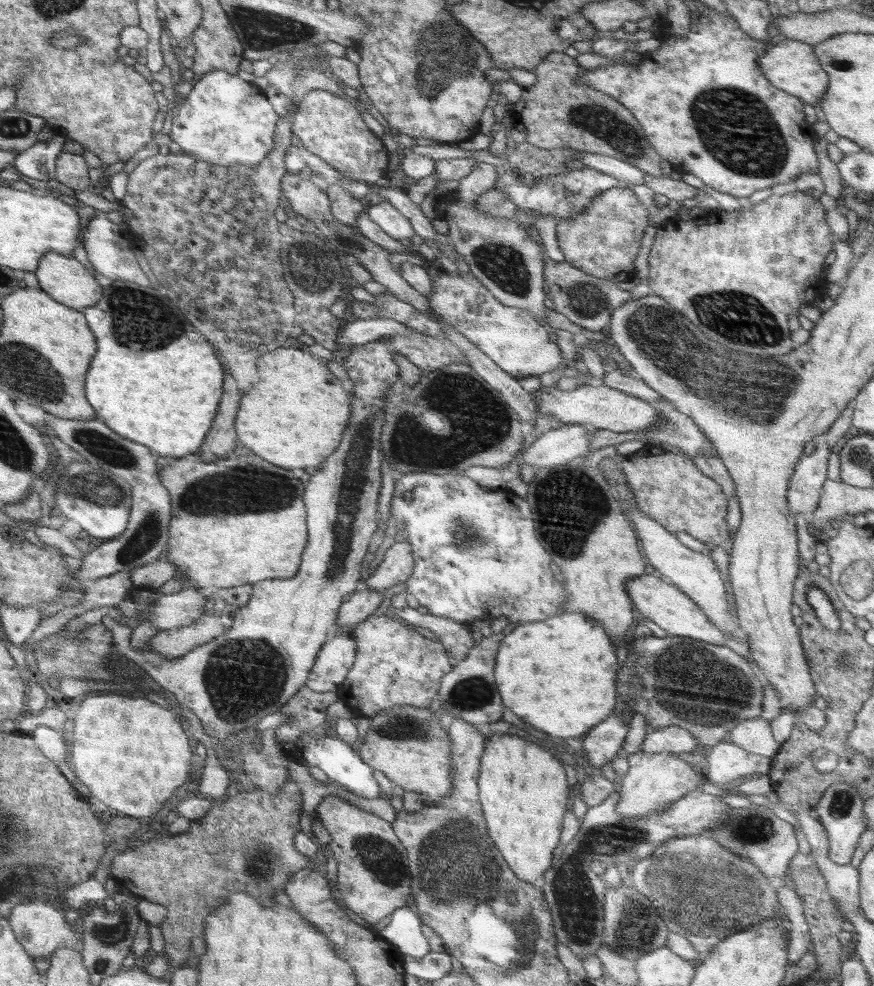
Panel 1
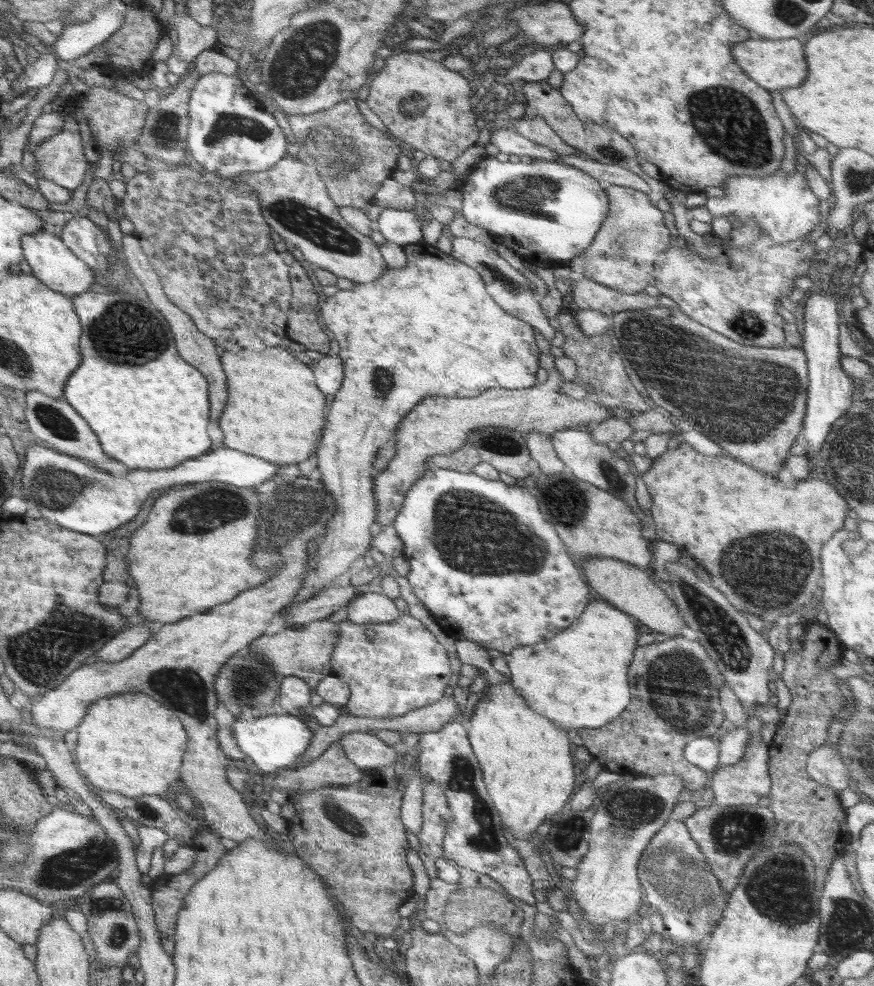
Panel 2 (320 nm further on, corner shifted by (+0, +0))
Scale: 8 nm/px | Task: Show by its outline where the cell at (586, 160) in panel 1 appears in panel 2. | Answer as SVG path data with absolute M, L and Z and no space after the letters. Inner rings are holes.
M494 127L489 142L494 144L500 152L514 157L526 155L532 159L551 161L560 161L559 158L561 157L555 150L528 140L528 138L518 134L512 128L501 129Z

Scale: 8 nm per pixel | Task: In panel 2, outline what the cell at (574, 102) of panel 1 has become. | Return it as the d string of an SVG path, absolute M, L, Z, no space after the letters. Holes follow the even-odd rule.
M547 80L538 82L523 82L518 84L518 89L527 98L525 116L528 118L542 117L552 127L552 130L566 143L584 152L588 158L606 165L618 165L634 172L643 178L649 185L650 190L659 191L663 188L663 181L657 181L649 177L640 168L640 157L636 156L634 148L618 134L613 128L603 124L580 120L573 111L571 104L561 95L558 88L552 86Z

